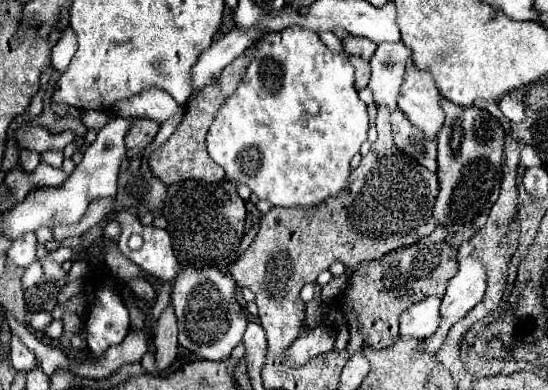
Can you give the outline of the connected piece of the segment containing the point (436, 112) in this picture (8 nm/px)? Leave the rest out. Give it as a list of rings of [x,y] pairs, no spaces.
[[[408,65],[404,83],[398,93],[398,107],[406,113],[410,123],[430,139],[436,139],[444,123],[444,113],[440,107],[440,91],[430,73]]]

